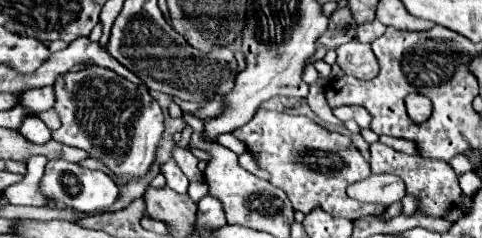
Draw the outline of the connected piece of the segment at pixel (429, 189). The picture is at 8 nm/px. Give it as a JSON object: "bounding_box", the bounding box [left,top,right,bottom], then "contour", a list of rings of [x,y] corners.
{"bounding_box":[370,141,462,217],"contour":[[[378,141],[370,149],[370,167],[372,167],[372,173],[394,173],[402,177],[402,181],[406,183],[406,193],[418,199],[416,213],[422,213],[428,217],[442,217],[446,209],[454,209],[460,205],[462,189],[458,185],[458,177],[456,173],[446,173],[444,161],[430,161],[420,155],[406,155]]]}

